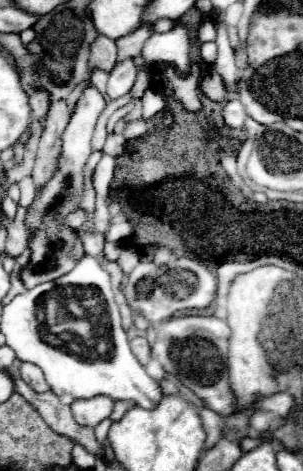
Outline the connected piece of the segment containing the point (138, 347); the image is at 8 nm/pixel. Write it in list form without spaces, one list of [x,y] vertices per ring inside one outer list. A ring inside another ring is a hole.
[[[135,337],[131,341],[131,349],[133,349],[133,353],[135,353],[135,357],[139,359],[141,365],[149,363],[149,359],[151,359],[151,347],[149,347],[149,343],[147,343],[145,337]]]

